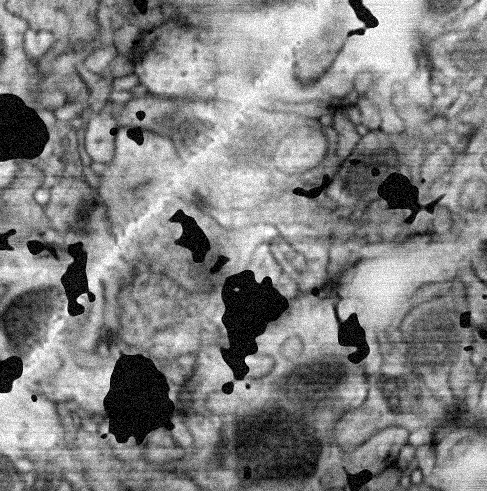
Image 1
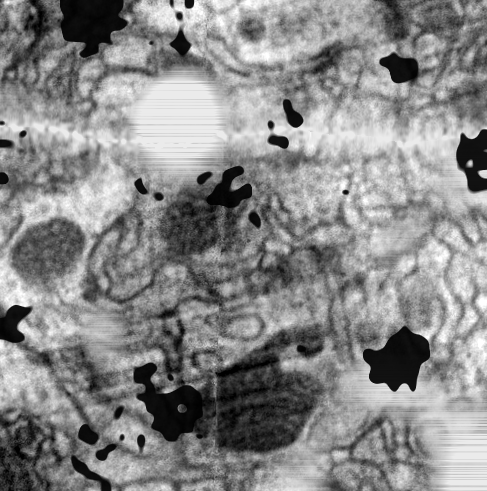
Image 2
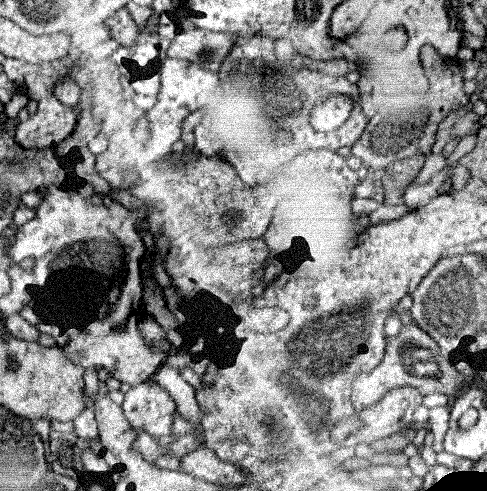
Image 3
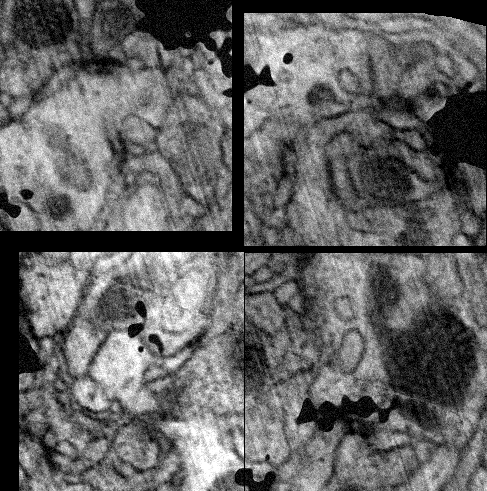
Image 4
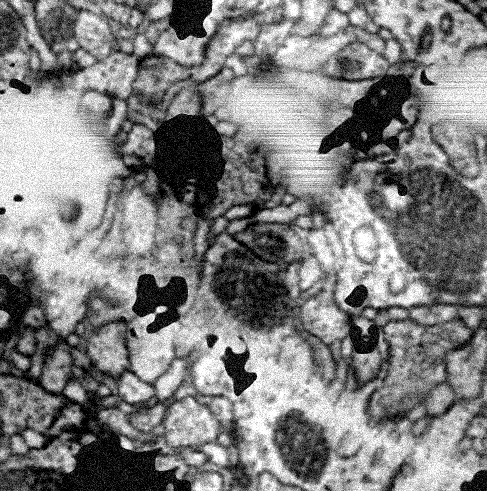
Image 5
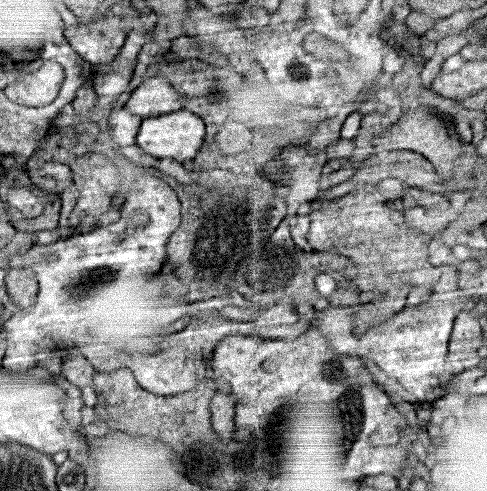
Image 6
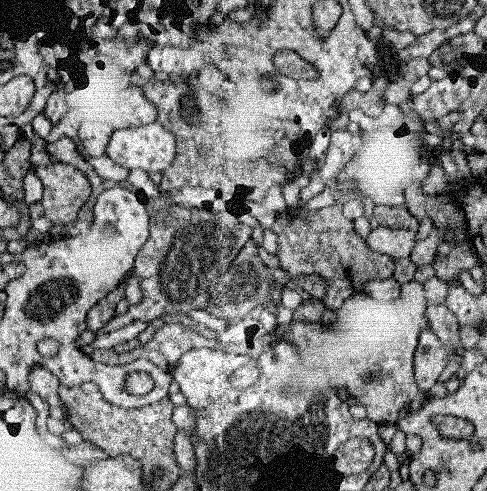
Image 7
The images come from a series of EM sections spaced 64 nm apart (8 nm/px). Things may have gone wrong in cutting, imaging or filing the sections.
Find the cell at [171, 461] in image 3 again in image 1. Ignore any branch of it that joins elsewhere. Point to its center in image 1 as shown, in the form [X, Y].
[135, 474]

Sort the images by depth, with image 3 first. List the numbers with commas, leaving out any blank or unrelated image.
3, 1, 4, 2, 5, 7, 6

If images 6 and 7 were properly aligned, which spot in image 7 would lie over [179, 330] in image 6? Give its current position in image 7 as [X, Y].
[144, 343]

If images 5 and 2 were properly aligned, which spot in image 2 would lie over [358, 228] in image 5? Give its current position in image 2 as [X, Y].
[260, 320]

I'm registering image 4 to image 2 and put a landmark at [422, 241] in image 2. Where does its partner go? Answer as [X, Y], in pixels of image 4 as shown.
[324, 158]

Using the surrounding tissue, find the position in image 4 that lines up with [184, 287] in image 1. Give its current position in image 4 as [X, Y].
[252, 389]

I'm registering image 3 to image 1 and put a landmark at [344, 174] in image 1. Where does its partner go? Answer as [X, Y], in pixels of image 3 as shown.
[369, 133]

